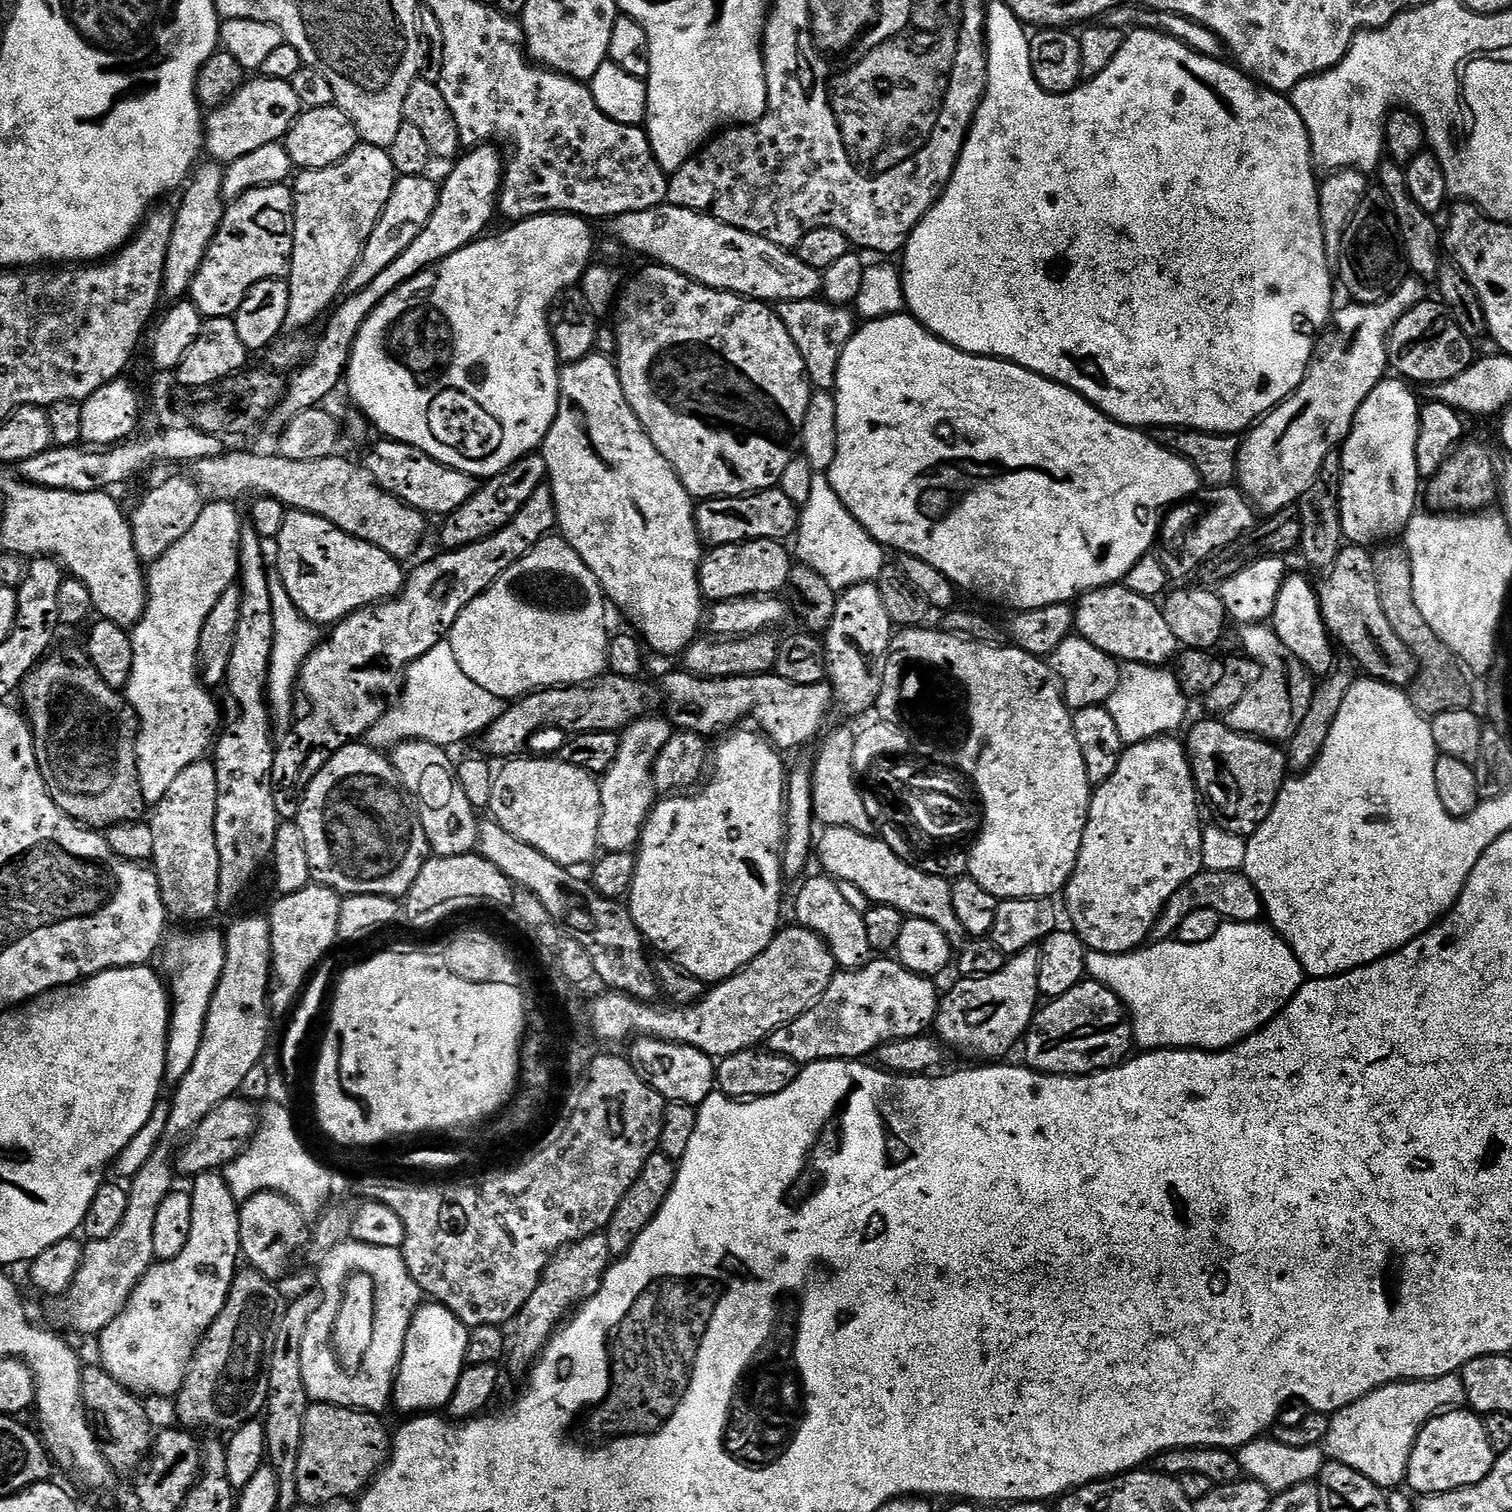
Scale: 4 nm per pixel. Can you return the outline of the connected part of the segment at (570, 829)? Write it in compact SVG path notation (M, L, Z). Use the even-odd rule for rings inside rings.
M559 758L524 759L509 759L505 763L508 765L496 772L491 815L497 824L510 830L514 838L522 838L522 842L565 868L572 870L575 864L587 865L600 848L598 826L602 818L602 798L597 777Z

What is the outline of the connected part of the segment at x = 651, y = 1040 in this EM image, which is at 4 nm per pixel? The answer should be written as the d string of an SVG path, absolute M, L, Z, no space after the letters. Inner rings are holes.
M641 1036L631 1041L632 1049L626 1052L626 1059L639 1074L665 1101L674 1104L699 1106L704 1099L713 1095L716 1083L716 1064L713 1057L707 1056L689 1044L675 1044L669 1040L658 1040L654 1036Z

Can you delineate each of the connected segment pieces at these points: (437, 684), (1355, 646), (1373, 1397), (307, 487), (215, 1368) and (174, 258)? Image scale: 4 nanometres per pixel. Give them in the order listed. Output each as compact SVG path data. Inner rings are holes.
M445 642L434 646L434 650L426 650L422 658L408 665L408 674L404 678L404 691L401 692L400 699L373 725L370 740L372 739L371 743L380 750L391 749L395 745L403 744L405 740L425 740L441 746L460 744L471 736L479 737L494 721L502 718L505 707L505 701L490 694L490 690L482 690L482 686L478 686L478 682L474 682L470 674L462 671L462 666L458 666L458 658L454 658L454 650Z
M1345 546L1341 548L1336 561L1331 568L1327 569L1325 578L1318 584L1318 595L1320 598L1320 613L1324 619L1324 625L1328 627L1328 635L1341 649L1345 648L1362 667L1367 675L1373 680L1383 680L1386 684L1393 686L1408 686L1416 679L1418 665L1414 654L1394 634L1394 626L1390 626L1385 612L1382 610L1382 602L1378 598L1378 582L1376 581L1376 571L1372 561L1372 552L1367 547Z
M1460 1374L1433 1380L1397 1380L1394 1384L1384 1384L1378 1390L1358 1398L1358 1402L1347 1404L1342 1410L1331 1413L1330 1430L1322 1445L1324 1455L1328 1460L1342 1462L1342 1466L1350 1466L1350 1470L1358 1470L1358 1474L1366 1474L1366 1478L1370 1478L1370 1482L1380 1488L1393 1490L1408 1479L1410 1454L1426 1422L1441 1412L1463 1409L1467 1403L1466 1389Z
M226 450L220 456L214 458L202 458L191 465L191 479L195 480L198 487L204 491L209 501L230 500L240 502L243 496L255 498L269 496L278 498L284 507L293 512L305 512L306 514L318 514L318 518L326 518L338 530L346 530L354 538L362 542L370 542L370 546L378 546L378 550L386 550L396 560L408 562L408 559L420 548L424 535L428 532L429 517L423 512L414 510L406 502L394 498L359 463L347 460L343 454L337 454L330 458L314 458L311 462L294 462L294 458L282 458L278 454L272 456L259 456L256 452L232 452Z
M244 1266L232 1279L230 1294L218 1314L218 1318L204 1333L192 1363L188 1365L188 1376L174 1397L176 1416L188 1430L217 1428L220 1434L228 1434L241 1428L247 1420L255 1420L265 1411L270 1390L270 1366L274 1354L274 1338L284 1318L286 1299L273 1281L267 1280L257 1268Z
M201 163L193 171L183 189L185 192L180 200L180 208L175 209L174 234L170 234L170 250L166 250L164 275L163 299L168 302L183 300L191 293L194 274L198 274L198 266L202 266L202 258L206 258L206 250L224 217L226 201L222 182L225 169L219 163L207 163Z

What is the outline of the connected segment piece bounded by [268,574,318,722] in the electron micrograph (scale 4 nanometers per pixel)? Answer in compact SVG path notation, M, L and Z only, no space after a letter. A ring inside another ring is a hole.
M278 574L269 575L270 602L274 602L274 650L270 658L270 670L268 671L268 702L270 712L285 722L291 721L294 716L294 693L298 688L300 671L306 662L306 658L316 649L318 643L317 625L312 624L290 602L290 594L286 594L286 586L282 586L282 578Z

